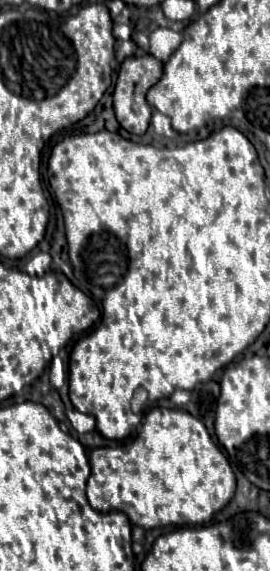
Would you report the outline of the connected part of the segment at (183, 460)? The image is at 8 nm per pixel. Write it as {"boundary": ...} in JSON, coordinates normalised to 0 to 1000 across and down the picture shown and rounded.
{"boundary":[[[559,715],[530,732],[507,764],[433,785],[352,785],[330,792],[337,834],[322,841],[322,872],[359,897],[456,897],[485,918],[552,925],[596,921],[744,921],[796,907],[870,869],[870,830],[833,795],[781,771],[759,743],[685,718]]]}

